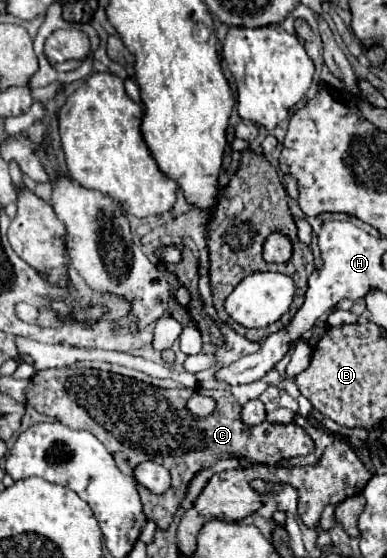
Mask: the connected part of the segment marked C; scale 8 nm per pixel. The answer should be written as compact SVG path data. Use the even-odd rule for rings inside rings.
M45 369L29 381L27 405L55 417L71 429L93 433L109 449L117 467L126 475L132 475L139 463L163 461L165 469L171 473L169 493L155 495L142 485L137 487L147 519L159 529L171 525L187 495L191 479L219 459L237 457L261 465L277 465L283 459L309 455L315 449L315 443L305 429L293 423L271 425L269 421L263 421L261 425L247 427L241 421L241 407L229 391L209 391L211 397L217 397L217 407L209 417L197 419L187 409L191 395L193 389L161 389L145 381L97 369ZM101 413L105 415L105 427L97 423Z

